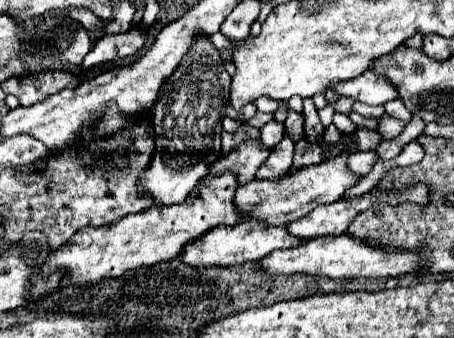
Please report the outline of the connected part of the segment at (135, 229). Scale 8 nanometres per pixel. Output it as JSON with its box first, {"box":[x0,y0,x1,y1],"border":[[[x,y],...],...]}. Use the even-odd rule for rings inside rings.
{"box":[41,171,243,287],"border":[[[225,171],[219,175],[205,177],[201,187],[197,187],[197,197],[191,201],[183,201],[177,205],[153,205],[141,213],[129,213],[111,225],[97,229],[81,229],[77,231],[77,235],[73,235],[73,239],[69,239],[69,243],[49,255],[41,273],[49,275],[57,269],[63,269],[67,271],[67,275],[61,287],[89,285],[97,283],[97,279],[123,275],[133,267],[175,259],[181,255],[187,243],[199,239],[213,227],[237,225],[243,219],[233,203],[237,185],[237,175]]]}

